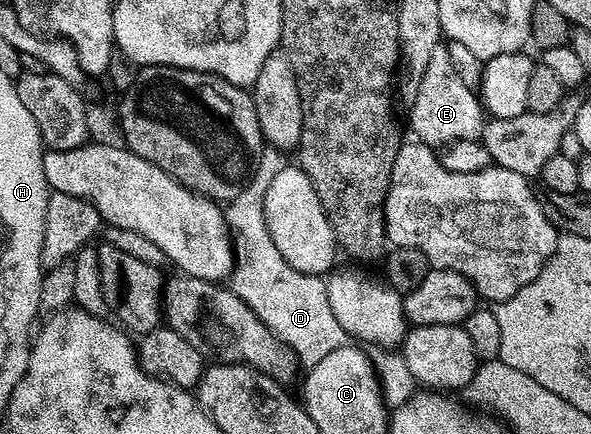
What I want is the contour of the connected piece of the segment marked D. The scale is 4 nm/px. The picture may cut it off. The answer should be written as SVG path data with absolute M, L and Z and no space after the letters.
M264 146L258 153L257 164L250 173L248 183L241 188L239 195L233 197L224 208L223 216L226 225L229 226L234 248L234 267L229 276L229 289L256 313L256 317L272 331L273 336L281 344L285 345L292 354L294 352L297 355L296 360L298 362L301 360L302 366L308 367L317 363L319 359L323 359L323 356L329 355L331 351L338 349L339 346L348 344L349 336L346 329L340 326L331 309L325 281L318 274L296 271L295 267L291 267L283 259L283 255L275 246L274 239L271 238L270 231L267 230L265 197L272 179L275 179L275 176L287 167L285 157L286 154L282 150L273 146Z

